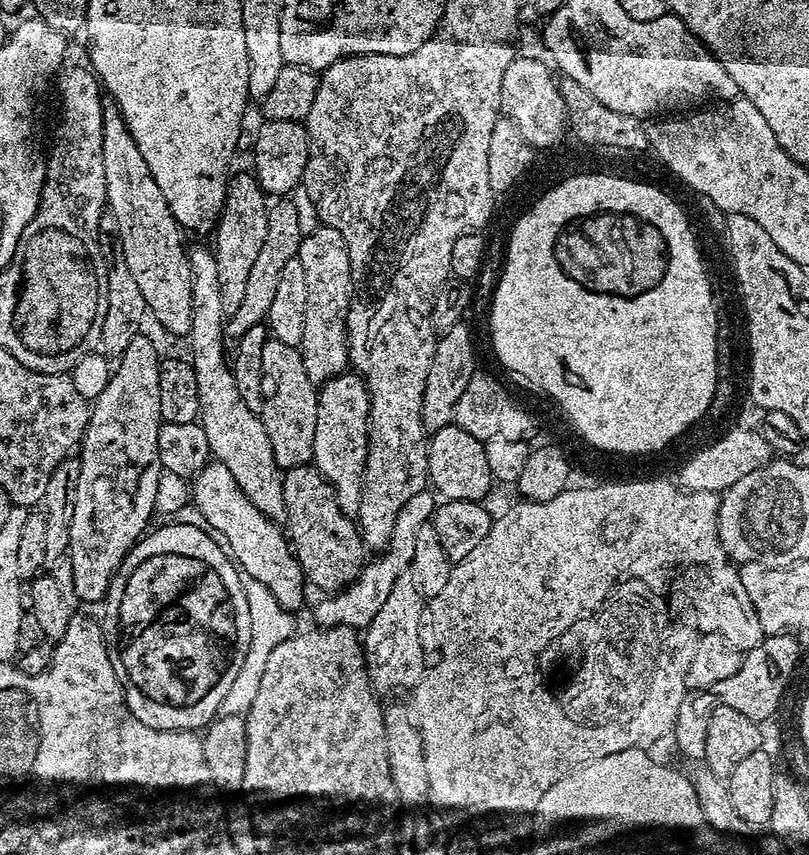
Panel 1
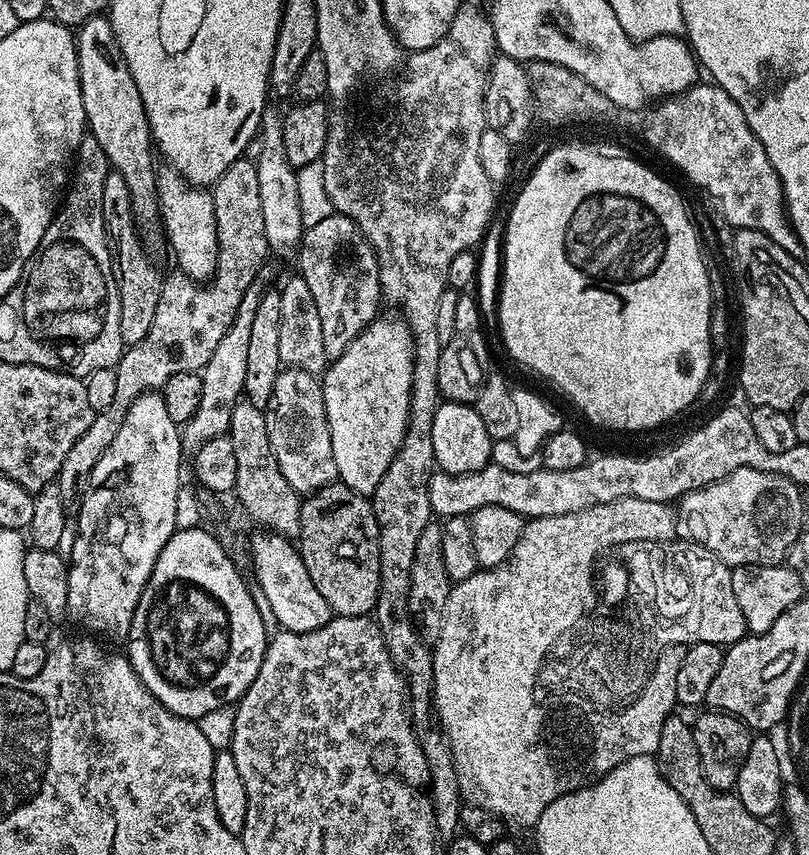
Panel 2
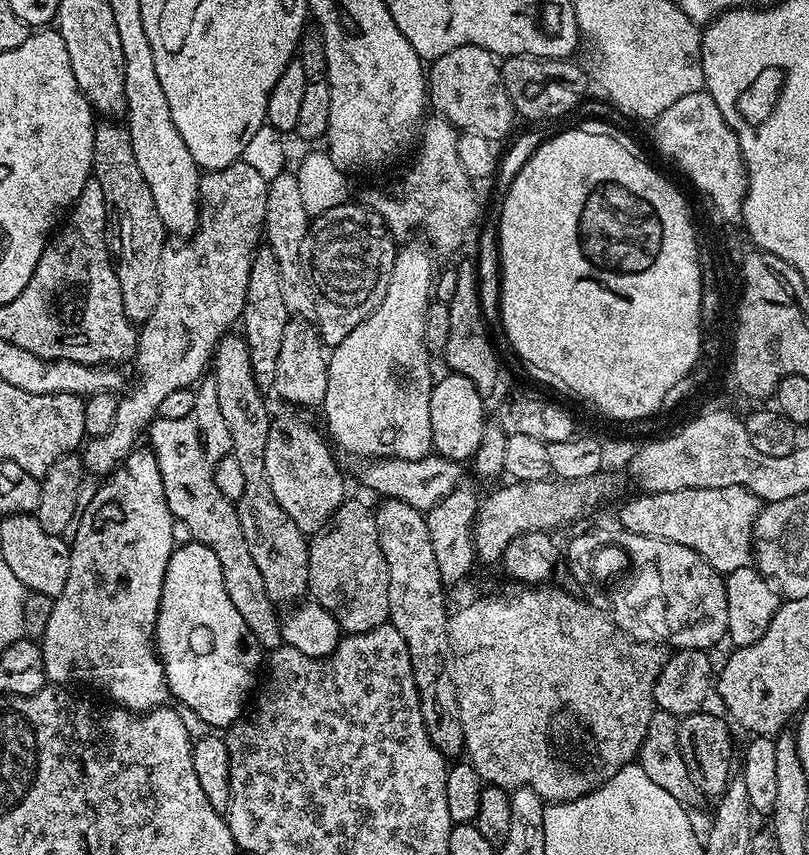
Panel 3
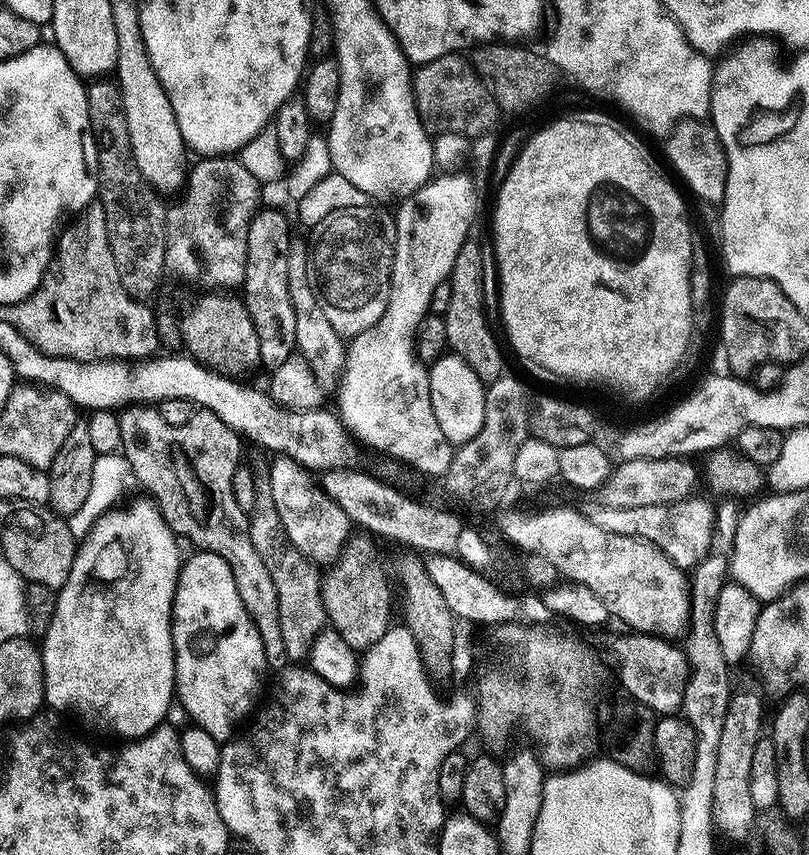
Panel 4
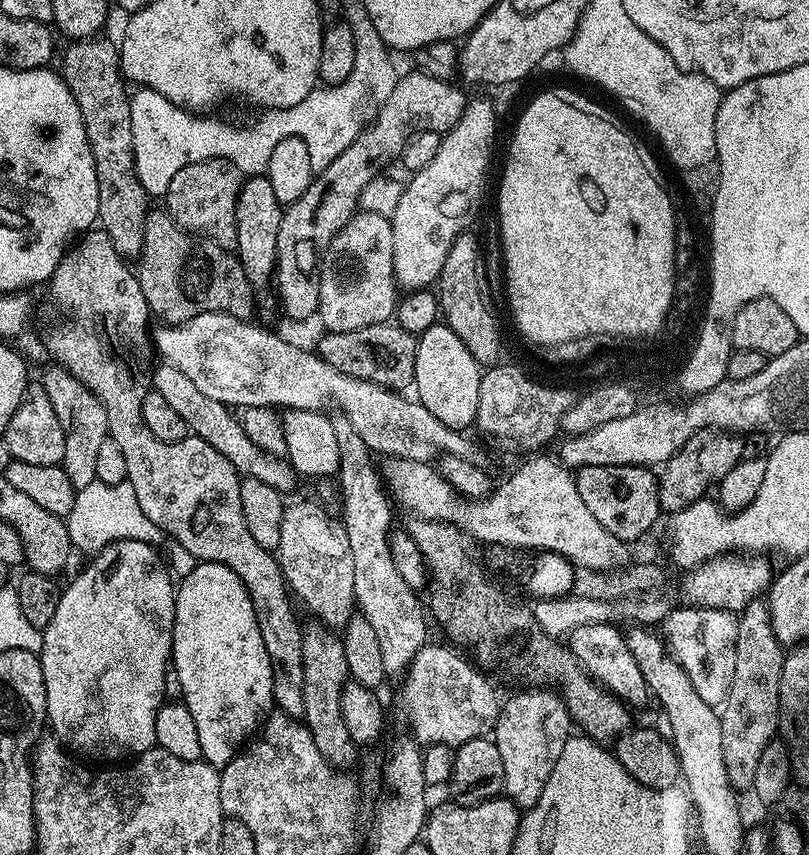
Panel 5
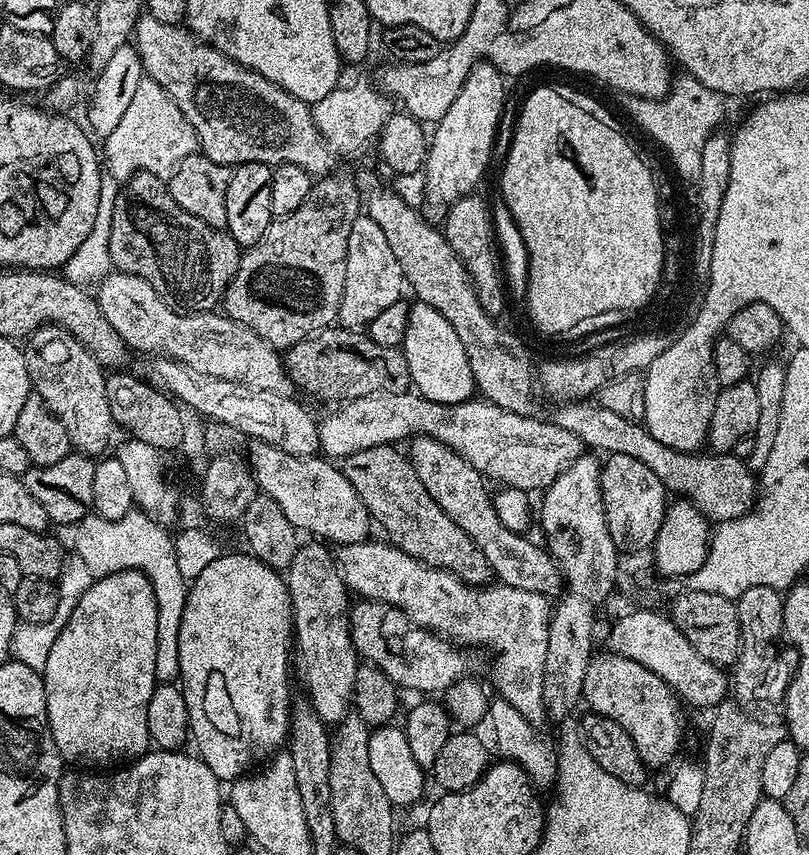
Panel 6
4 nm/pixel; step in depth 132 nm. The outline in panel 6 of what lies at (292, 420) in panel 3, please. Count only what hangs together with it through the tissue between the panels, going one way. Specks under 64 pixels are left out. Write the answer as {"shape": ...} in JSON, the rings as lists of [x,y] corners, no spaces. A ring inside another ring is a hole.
{"shape":[[[320,542],[301,543],[294,554],[293,561],[286,569],[286,583],[290,602],[292,603],[292,626],[294,629],[294,652],[298,657],[298,672],[304,675],[306,695],[312,701],[312,709],[318,718],[327,726],[334,726],[347,715],[350,710],[354,678],[358,667],[356,647],[352,645],[352,629],[350,627],[350,591],[344,584],[337,568],[333,553],[327,552]]]}

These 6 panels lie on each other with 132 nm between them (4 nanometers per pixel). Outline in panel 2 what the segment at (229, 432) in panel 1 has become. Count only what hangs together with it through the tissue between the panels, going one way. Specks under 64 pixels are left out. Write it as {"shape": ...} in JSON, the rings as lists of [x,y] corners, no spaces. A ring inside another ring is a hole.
{"shape":[[[160,166],[156,169],[156,205],[160,208],[163,235],[168,235],[168,244],[176,255],[176,264],[192,279],[192,282],[207,282],[212,279],[218,266],[218,222],[214,218],[214,202],[211,191],[191,184],[178,169]]]}

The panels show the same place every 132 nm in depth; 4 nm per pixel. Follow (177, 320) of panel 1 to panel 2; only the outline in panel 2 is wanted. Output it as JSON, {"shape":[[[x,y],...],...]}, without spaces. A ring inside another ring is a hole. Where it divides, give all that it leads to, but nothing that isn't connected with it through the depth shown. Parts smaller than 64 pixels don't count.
{"shape":[[[101,14],[90,18],[85,24],[79,25],[78,31],[75,33],[76,37],[76,53],[78,54],[78,78],[80,79],[80,89],[82,90],[82,106],[88,115],[87,131],[98,142],[98,146],[102,146],[102,150],[106,154],[111,171],[122,174],[122,178],[126,182],[126,186],[130,190],[130,202],[132,203],[132,215],[138,221],[139,227],[144,228],[148,232],[159,233],[162,228],[160,221],[160,208],[156,205],[156,169],[158,167],[157,161],[152,161],[152,152],[154,156],[154,141],[152,138],[152,131],[148,125],[146,118],[146,110],[142,106],[142,94],[138,94],[138,86],[134,86],[134,78],[130,74],[130,66],[126,66],[126,58],[120,53],[120,47],[116,41],[116,35],[112,29],[111,19],[107,15]]]}

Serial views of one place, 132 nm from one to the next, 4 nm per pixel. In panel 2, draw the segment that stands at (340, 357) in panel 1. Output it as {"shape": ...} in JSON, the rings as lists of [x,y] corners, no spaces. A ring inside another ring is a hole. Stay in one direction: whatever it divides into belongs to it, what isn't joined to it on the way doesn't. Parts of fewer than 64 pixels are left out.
{"shape":[[[333,214],[318,225],[303,229],[299,254],[299,275],[309,284],[318,315],[322,318],[322,346],[326,346],[330,358],[338,357],[350,342],[354,342],[357,334],[364,331],[360,320],[369,325],[377,319],[380,267],[376,265],[376,251],[349,216]]]}

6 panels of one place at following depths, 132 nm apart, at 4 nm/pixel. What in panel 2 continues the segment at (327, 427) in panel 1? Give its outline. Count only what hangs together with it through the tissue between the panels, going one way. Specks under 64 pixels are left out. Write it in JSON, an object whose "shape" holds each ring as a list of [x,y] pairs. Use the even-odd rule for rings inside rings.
{"shape":[[[392,316],[373,320],[322,373],[330,446],[334,446],[339,483],[369,498],[390,462],[394,462],[408,429],[416,362],[412,337],[397,320]]]}

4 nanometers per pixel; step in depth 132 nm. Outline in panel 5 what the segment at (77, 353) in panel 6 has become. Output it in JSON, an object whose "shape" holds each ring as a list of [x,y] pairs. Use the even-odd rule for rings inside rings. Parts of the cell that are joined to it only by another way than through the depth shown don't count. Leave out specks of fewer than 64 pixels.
{"shape":[[[59,366],[52,367],[45,370],[42,383],[54,406],[54,414],[58,414],[58,422],[62,422],[62,430],[66,433],[66,454],[62,465],[66,470],[66,478],[70,478],[70,482],[79,490],[97,480],[98,449],[104,440],[109,439],[106,406],[102,406],[97,396],[82,382],[78,382],[74,374]]]}

